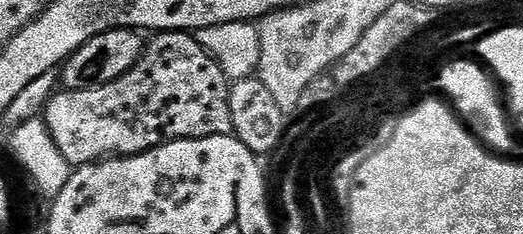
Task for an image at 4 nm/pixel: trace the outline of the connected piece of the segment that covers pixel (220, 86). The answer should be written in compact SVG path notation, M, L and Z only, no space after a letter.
M163 31L152 41L146 42L143 55L138 63L130 69L125 75L121 75L121 79L117 79L113 83L105 83L101 87L93 87L92 89L68 89L59 91L59 94L52 99L47 105L47 117L45 116L45 124L53 143L57 143L57 147L61 151L61 155L65 155L65 159L72 167L80 165L93 165L96 161L104 159L114 159L116 157L136 157L138 153L144 153L150 149L156 149L158 145L165 145L169 141L188 141L189 139L205 139L213 135L232 136L233 133L233 115L231 114L231 85L227 76L221 71L221 67L216 63L214 57L201 47L198 36L192 35L187 31Z

